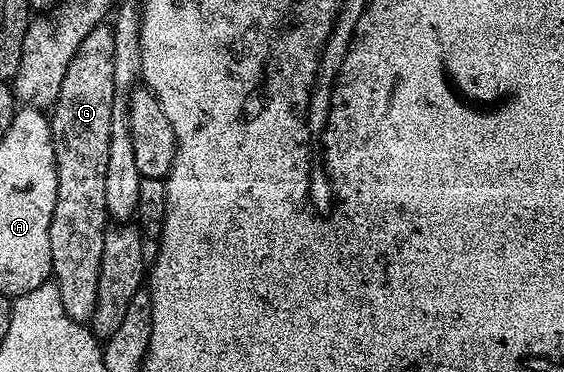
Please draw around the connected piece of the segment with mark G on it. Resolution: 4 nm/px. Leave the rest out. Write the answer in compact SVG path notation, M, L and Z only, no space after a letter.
M108 24L96 25L79 43L67 75L59 87L59 95L51 109L51 132L57 164L57 194L49 224L49 242L53 260L52 284L57 286L66 318L85 323L95 311L99 291L99 267L103 259L103 239L107 228L107 147L111 147L111 107L115 96L115 39Z

